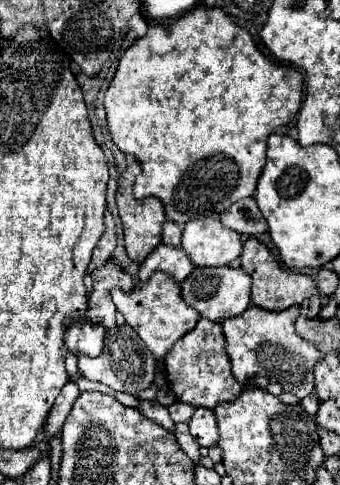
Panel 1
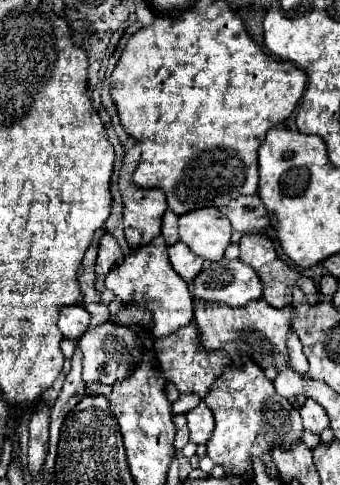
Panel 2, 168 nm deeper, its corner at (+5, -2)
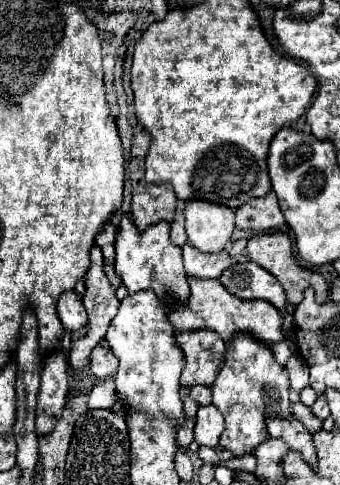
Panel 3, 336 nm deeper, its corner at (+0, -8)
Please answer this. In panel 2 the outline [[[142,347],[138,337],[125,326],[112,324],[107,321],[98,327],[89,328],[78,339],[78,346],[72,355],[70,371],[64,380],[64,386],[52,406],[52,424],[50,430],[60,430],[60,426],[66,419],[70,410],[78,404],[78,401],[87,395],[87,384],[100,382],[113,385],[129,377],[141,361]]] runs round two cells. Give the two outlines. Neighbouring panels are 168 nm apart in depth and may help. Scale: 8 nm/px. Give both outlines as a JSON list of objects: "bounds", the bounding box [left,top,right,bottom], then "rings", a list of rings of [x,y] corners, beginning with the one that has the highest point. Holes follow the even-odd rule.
[{"bounds":[78,321,142,385],"rings":[[[112,321],[87,329],[84,335],[79,337],[78,347],[83,353],[82,376],[86,384],[100,382],[113,385],[120,382],[133,373],[142,356],[142,347],[138,337],[125,326],[114,325]]]},{"bounds":[50,346,87,430],"rings":[[[78,346],[74,349],[71,361],[72,367],[68,375],[66,375],[64,386],[52,406],[52,424],[50,424],[50,430],[60,430],[60,426],[62,426],[62,423],[66,419],[66,415],[78,404],[78,401],[87,395],[87,384],[83,381],[82,376],[83,353],[80,352]]]}]

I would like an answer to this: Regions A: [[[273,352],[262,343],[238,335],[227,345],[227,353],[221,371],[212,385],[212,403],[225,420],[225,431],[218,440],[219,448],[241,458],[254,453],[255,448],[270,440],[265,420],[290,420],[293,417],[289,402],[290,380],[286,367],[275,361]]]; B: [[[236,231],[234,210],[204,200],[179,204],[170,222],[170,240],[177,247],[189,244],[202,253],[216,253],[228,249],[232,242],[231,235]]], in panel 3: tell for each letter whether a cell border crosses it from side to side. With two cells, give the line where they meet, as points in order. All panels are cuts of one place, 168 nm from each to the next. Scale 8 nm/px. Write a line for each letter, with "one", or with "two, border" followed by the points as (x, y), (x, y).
A: one
B: two, border (183, 204), (183, 225), (188, 243)

